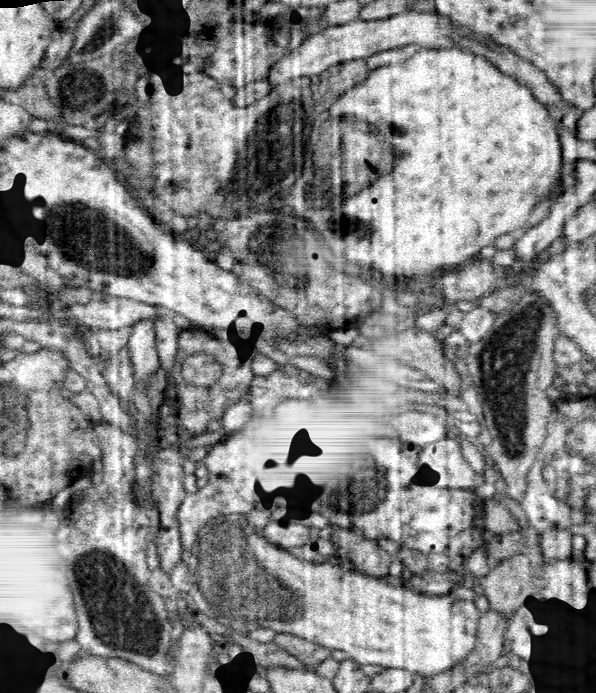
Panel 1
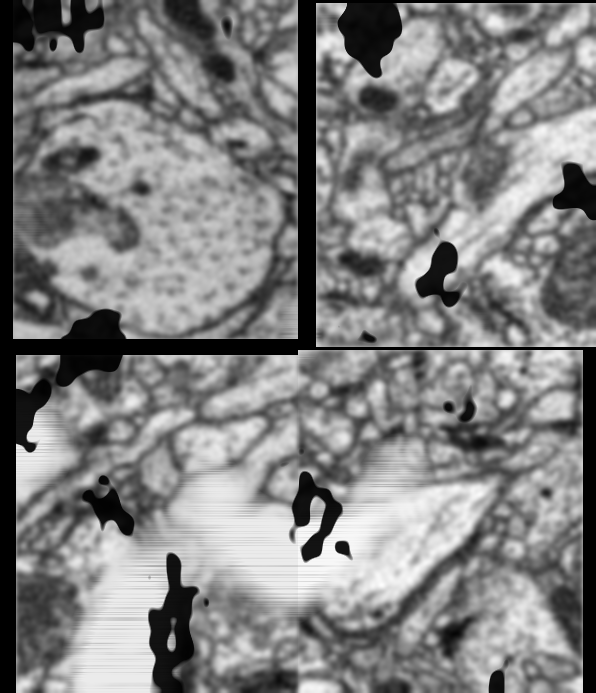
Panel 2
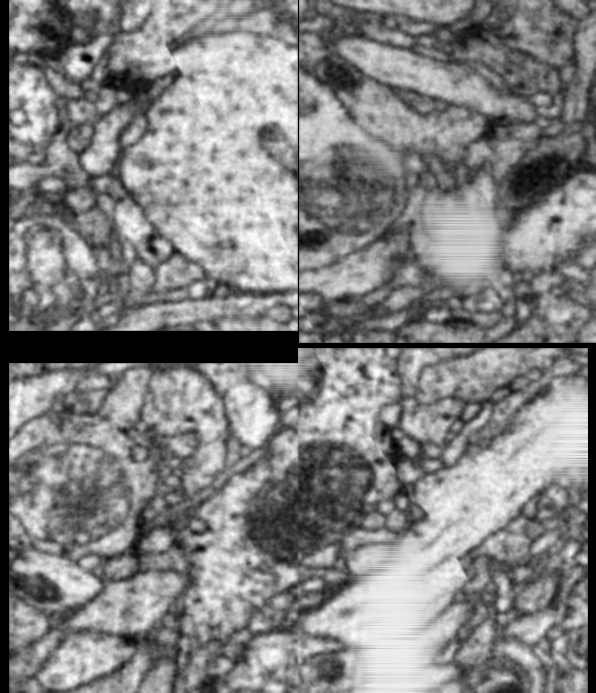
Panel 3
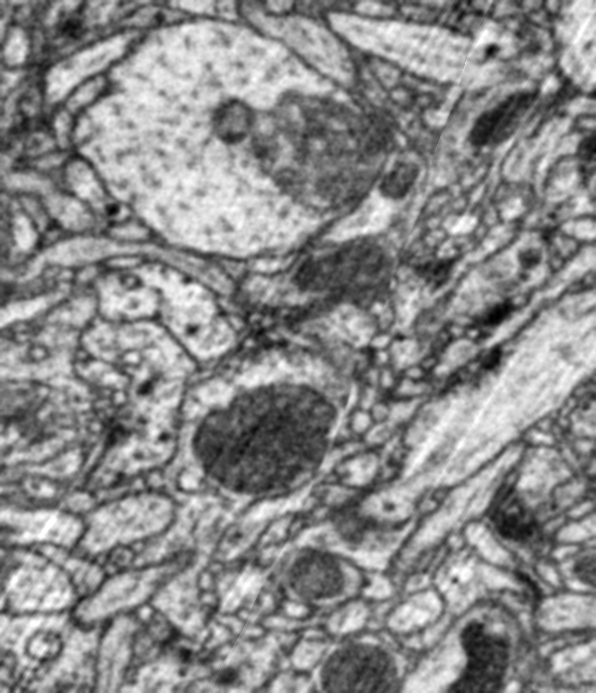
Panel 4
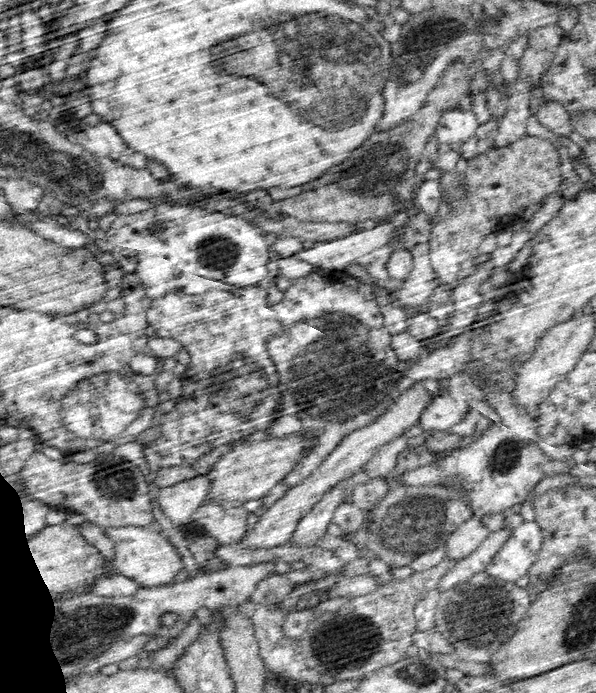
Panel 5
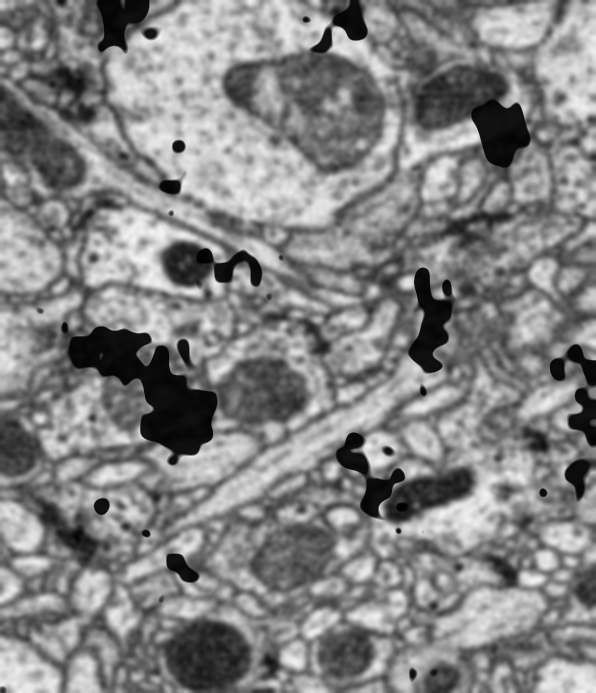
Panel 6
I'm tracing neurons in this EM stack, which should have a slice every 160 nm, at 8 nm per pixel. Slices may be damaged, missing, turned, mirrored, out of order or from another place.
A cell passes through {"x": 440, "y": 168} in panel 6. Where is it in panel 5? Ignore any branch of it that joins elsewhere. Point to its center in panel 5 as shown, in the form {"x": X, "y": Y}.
{"x": 455, "y": 127}

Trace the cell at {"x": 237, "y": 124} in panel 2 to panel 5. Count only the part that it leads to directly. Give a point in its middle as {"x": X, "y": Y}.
{"x": 95, "y": 133}

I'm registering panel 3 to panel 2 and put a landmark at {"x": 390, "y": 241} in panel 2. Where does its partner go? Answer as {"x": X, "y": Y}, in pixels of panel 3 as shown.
{"x": 508, "y": 529}

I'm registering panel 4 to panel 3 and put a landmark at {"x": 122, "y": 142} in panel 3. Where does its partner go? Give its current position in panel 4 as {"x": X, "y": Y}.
{"x": 61, "y": 105}

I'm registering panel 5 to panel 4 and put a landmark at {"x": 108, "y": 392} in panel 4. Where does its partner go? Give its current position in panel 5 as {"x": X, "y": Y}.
{"x": 181, "y": 356}

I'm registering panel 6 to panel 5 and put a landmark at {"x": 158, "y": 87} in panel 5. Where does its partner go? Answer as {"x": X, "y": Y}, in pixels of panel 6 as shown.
{"x": 158, "y": 94}

